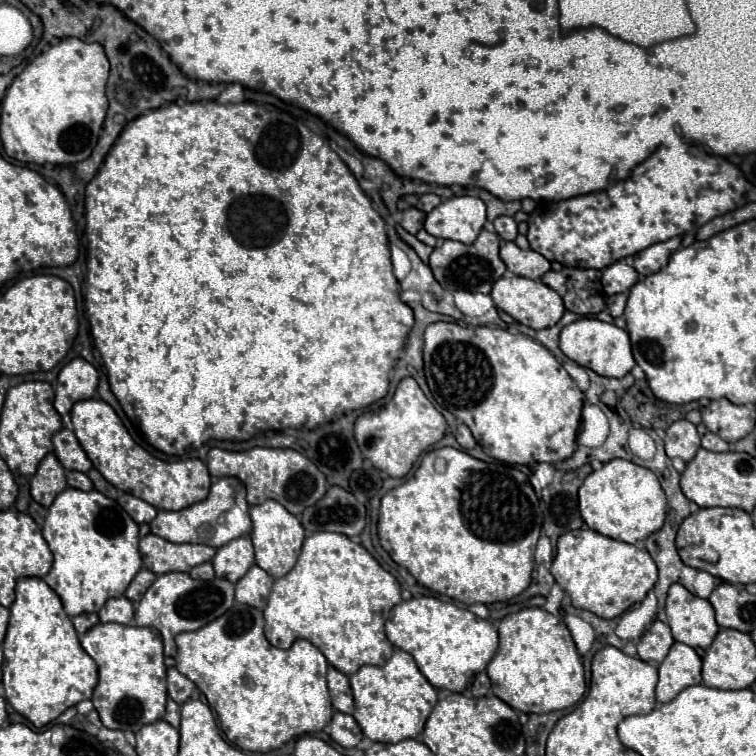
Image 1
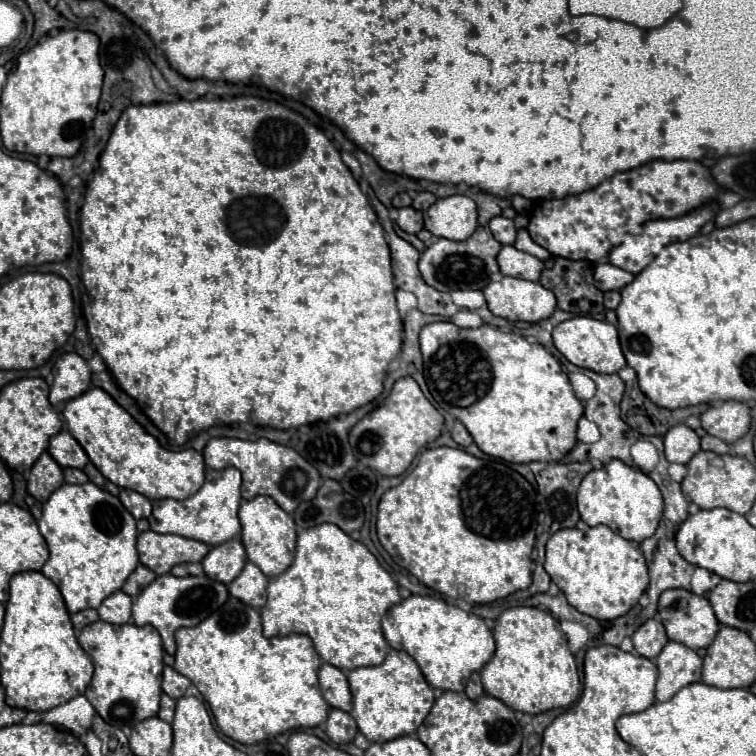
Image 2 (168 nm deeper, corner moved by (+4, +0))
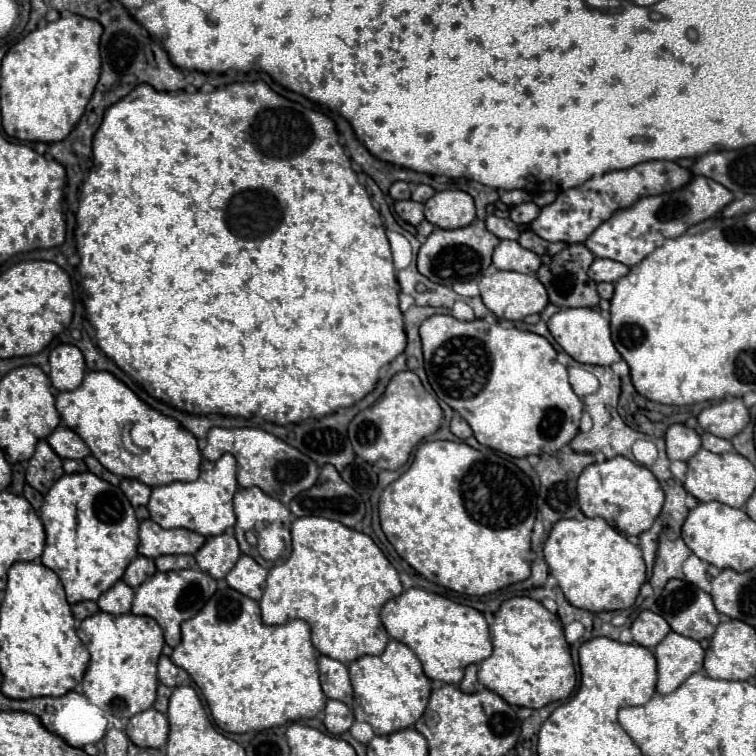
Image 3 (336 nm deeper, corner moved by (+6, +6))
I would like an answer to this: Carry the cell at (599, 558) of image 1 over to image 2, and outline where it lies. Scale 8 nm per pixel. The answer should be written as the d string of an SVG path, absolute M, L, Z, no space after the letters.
M607 526L555 532L547 542L545 570L573 608L597 620L615 620L627 614L647 590L649 582L643 552Z

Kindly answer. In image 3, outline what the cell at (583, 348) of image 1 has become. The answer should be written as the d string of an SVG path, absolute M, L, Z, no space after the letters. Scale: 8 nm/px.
M562 308L553 314L547 322L553 338L557 344L577 362L581 364L597 364L597 366L611 366L613 362L621 360L621 354L615 350L609 330L609 320L601 316L598 309L592 308Z

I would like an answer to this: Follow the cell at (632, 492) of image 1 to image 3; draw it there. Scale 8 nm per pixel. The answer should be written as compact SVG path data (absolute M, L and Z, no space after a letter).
M593 454L595 462L587 466L577 480L576 494L579 508L587 518L605 518L613 528L625 536L639 536L649 530L663 508L665 494L657 478L641 464L625 456L607 459L604 454Z

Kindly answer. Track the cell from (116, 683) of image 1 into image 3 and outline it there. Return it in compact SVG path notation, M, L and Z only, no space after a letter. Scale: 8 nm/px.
M97 612L79 624L77 636L81 638L81 642L87 646L89 654L91 654L91 662L85 670L81 684L83 684L83 694L89 700L93 700L93 704L99 704L101 708L105 708L111 714L125 718L125 720L143 712L143 710L149 710L153 706L155 694L157 694L157 660L159 660L161 648L165 644L163 630L159 628L159 624L153 618L137 616L131 612L121 614L121 616Z

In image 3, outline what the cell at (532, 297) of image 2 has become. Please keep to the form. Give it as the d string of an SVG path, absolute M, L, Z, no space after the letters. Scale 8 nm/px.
M499 272L485 274L479 278L479 292L483 304L499 318L507 320L523 320L529 314L539 314L547 304L547 292L535 274L519 274L519 272Z

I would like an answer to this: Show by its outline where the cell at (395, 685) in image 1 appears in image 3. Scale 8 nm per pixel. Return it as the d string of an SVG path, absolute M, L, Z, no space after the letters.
M389 640L385 652L379 656L363 656L363 658L351 662L349 674L351 674L351 684L355 690L352 707L355 720L369 722L375 734L391 734L391 732L415 726L415 722L421 718L432 692L432 681L425 676L419 658L415 656L415 652L411 648L407 648L399 640Z

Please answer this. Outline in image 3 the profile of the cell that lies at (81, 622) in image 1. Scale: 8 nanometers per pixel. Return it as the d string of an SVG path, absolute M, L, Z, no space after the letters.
M79 602L79 604L73 604L71 610L73 610L73 616L75 616L77 620L85 620L85 618L93 616L99 608L97 608L95 602Z

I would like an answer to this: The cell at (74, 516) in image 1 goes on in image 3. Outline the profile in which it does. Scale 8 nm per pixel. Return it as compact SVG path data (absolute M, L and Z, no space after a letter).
M93 472L61 476L61 480L57 480L57 484L53 484L53 488L47 492L39 515L47 534L41 562L61 578L69 604L77 604L83 600L97 600L117 580L121 580L125 568L137 556L139 522L135 518L133 506L129 504L127 496L121 492L119 486L113 486L97 478Z

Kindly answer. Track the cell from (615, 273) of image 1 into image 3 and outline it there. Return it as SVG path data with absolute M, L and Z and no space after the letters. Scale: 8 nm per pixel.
M595 258L589 268L589 278L595 282L617 282L627 272L629 272L629 268L617 260Z

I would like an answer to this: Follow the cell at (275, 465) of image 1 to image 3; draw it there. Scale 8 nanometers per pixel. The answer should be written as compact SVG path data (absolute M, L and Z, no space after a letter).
M211 428L207 434L207 446L203 448L203 456L207 460L217 460L225 452L237 458L239 486L257 486L283 504L289 504L293 496L297 496L305 488L311 488L319 476L319 466L313 464L309 456L301 454L297 448L261 428Z

